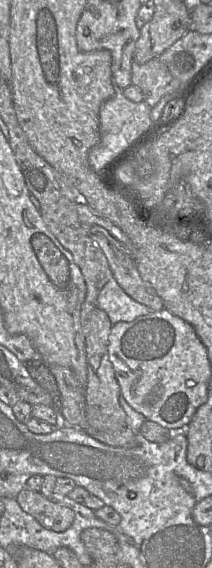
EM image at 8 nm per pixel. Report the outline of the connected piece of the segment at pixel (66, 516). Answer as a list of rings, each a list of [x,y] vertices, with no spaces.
[[[23,488],[16,500],[25,512],[36,518],[45,528],[62,532],[73,524],[75,514],[69,507],[51,501],[40,492]]]

